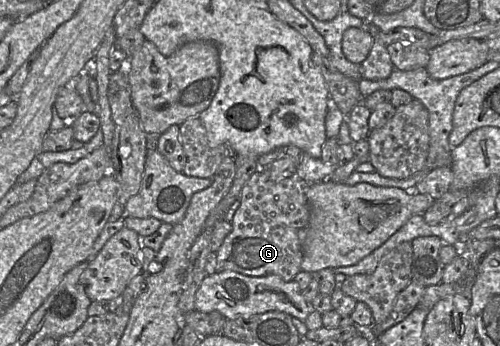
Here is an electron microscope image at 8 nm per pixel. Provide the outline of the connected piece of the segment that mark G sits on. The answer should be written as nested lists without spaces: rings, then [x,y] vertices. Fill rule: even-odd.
[[[268,171],[255,172],[242,189],[240,206],[232,223],[232,231],[217,251],[217,272],[234,271],[247,276],[278,275],[292,281],[301,271],[303,230],[310,211],[307,200],[309,184],[298,175],[273,181]]]

